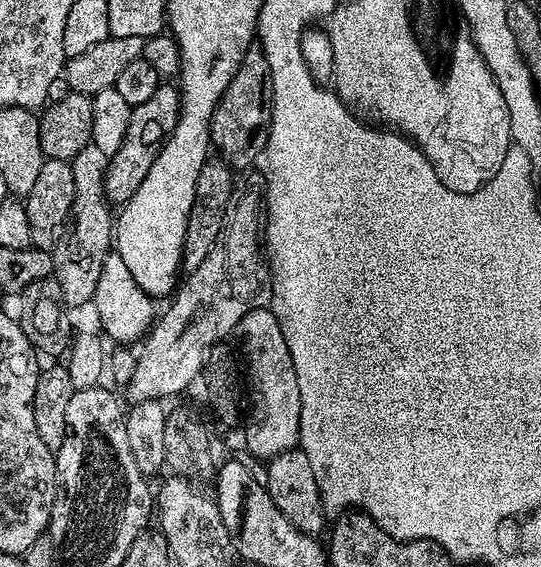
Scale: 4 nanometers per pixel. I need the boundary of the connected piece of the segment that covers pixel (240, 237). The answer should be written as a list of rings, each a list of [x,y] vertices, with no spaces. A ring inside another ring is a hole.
[[[257,180],[250,181],[249,184],[245,185],[236,185],[232,192],[232,195],[229,196],[228,208],[225,210],[225,214],[227,215],[227,222],[222,221],[221,223],[221,230],[217,234],[217,238],[213,241],[213,246],[209,250],[209,256],[206,256],[205,260],[202,261],[201,265],[197,268],[196,271],[188,273],[186,277],[182,279],[178,283],[177,289],[174,291],[173,297],[170,299],[171,307],[168,308],[167,311],[160,313],[158,317],[156,317],[152,327],[150,330],[147,331],[145,337],[142,339],[141,345],[138,347],[140,350],[137,350],[137,357],[136,357],[136,372],[135,375],[131,380],[129,380],[127,386],[125,387],[125,393],[127,393],[128,403],[134,404],[141,401],[151,401],[153,399],[158,400],[167,400],[167,397],[170,394],[179,394],[182,392],[183,389],[186,388],[187,385],[190,384],[191,381],[198,379],[200,375],[203,373],[203,365],[207,363],[207,354],[212,350],[213,347],[220,345],[224,341],[223,338],[228,334],[228,336],[234,335],[235,329],[237,328],[237,324],[241,320],[241,316],[245,316],[251,310],[258,310],[260,308],[266,307],[268,303],[271,301],[271,294],[268,290],[265,290],[267,286],[265,286],[265,282],[263,282],[263,272],[259,274],[259,272],[255,272],[255,254],[253,254],[253,244],[251,244],[251,238],[253,238],[253,232],[255,232],[255,222],[256,217],[258,217],[258,195],[259,195],[259,188],[260,185],[258,184]],[[227,252],[231,252],[231,254],[237,254],[237,266],[249,266],[249,268],[245,268],[247,270],[247,274],[245,276],[237,276],[239,280],[245,280],[245,292],[241,294],[241,300],[237,302],[233,296],[231,296],[231,286],[229,286],[229,282],[227,282],[227,272],[225,272],[225,264],[229,262],[229,256],[227,256]]]

